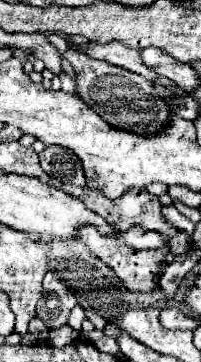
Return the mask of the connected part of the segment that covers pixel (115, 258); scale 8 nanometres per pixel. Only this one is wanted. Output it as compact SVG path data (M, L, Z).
M83 227L79 237L91 249L91 253L95 253L107 265L111 265L111 269L117 273L117 277L123 281L123 285L127 289L133 289L133 291L151 291L155 287L155 279L161 275L159 263L169 259L167 257L169 255L167 249L155 249L155 251L153 249L143 249L143 251L137 251L137 249L131 249L131 247L123 245L121 241L113 241L113 239L101 237L101 233L95 231L93 227L87 227L87 229Z

